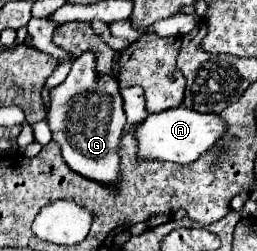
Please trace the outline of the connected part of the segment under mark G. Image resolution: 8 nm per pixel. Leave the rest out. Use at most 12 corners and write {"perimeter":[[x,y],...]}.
{"perimeter":[[94,56],[50,90],[62,158],[102,186],[120,182],[126,114]]}

